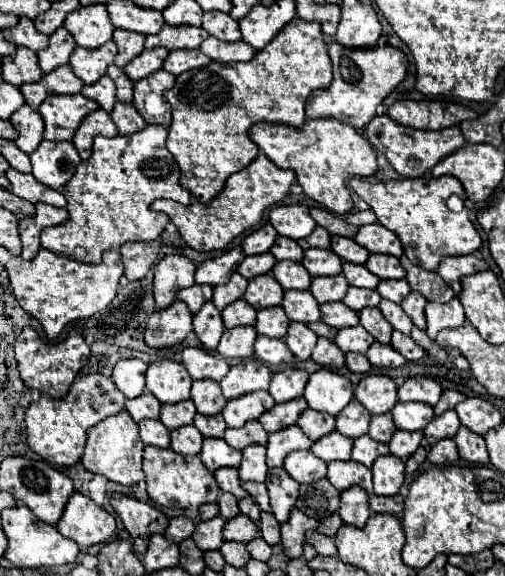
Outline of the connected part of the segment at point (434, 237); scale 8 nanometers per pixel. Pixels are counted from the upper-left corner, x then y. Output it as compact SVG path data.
M442 176L442 178L402 178L402 180L388 180L388 182L368 182L364 178L352 178L350 188L364 200L368 206L374 210L378 222L386 226L388 230L396 232L404 246L404 254L418 264L420 268L426 270L436 270L442 258L446 256L464 256L464 254L474 254L482 246L482 238L474 224L468 218L468 210L462 210L460 214L454 214L446 208L446 198L456 194L456 196L466 196L462 182L456 176Z

